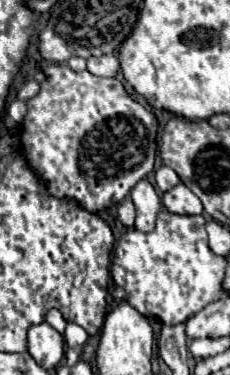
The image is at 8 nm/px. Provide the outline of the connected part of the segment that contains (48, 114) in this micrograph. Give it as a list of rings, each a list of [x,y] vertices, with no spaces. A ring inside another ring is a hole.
[[[66,64],[46,66],[44,74],[48,80],[44,80],[42,90],[26,102],[28,114],[22,124],[22,148],[32,168],[42,176],[50,194],[58,198],[76,198],[90,212],[122,202],[134,184],[154,170],[158,134],[156,116],[138,104],[116,78],[98,78],[88,70],[72,72]]]

